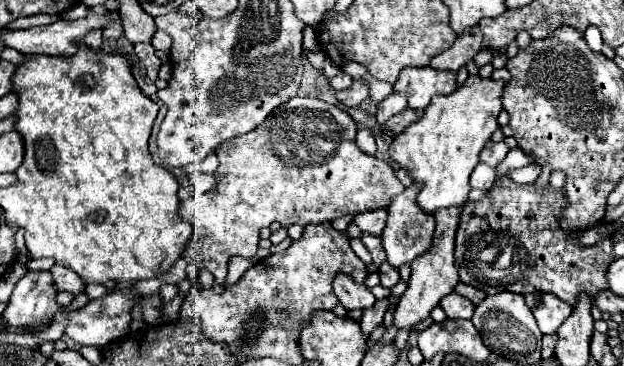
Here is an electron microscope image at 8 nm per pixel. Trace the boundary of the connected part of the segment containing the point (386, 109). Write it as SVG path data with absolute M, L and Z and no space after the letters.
M391 93L389 97L385 97L383 101L377 103L377 123L383 125L391 115L403 111L405 107L407 107L407 103L405 103L405 95Z

